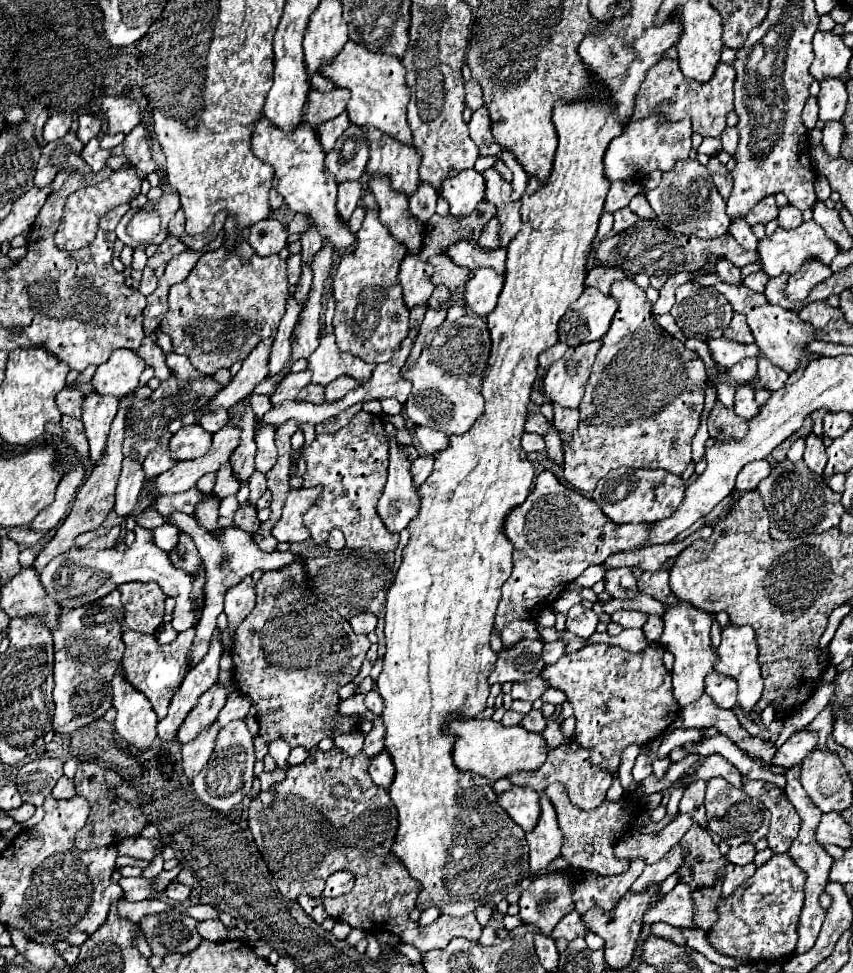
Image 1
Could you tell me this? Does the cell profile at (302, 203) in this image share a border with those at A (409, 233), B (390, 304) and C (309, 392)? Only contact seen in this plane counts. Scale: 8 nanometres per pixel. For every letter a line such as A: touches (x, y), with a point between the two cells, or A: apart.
A: apart
B: touches (350, 246)
C: apart

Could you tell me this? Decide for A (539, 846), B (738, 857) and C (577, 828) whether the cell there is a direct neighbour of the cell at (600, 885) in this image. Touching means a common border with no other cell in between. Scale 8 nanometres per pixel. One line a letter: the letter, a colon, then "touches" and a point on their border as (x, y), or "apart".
A: touches (546, 865)
B: apart
C: touches (591, 871)

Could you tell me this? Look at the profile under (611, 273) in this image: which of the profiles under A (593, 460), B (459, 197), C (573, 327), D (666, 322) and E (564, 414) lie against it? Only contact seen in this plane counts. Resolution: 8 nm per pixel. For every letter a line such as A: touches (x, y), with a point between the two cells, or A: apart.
A: touches (614, 281)
B: apart
C: touches (597, 289)
D: apart
E: apart

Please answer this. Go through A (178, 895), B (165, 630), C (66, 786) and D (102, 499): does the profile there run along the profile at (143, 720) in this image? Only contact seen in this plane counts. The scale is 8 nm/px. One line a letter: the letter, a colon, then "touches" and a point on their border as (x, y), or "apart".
A: apart
B: apart
C: apart
D: apart

